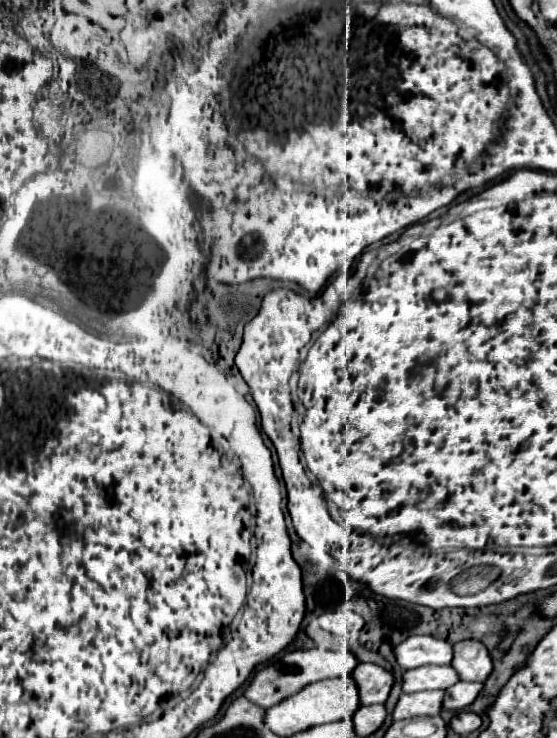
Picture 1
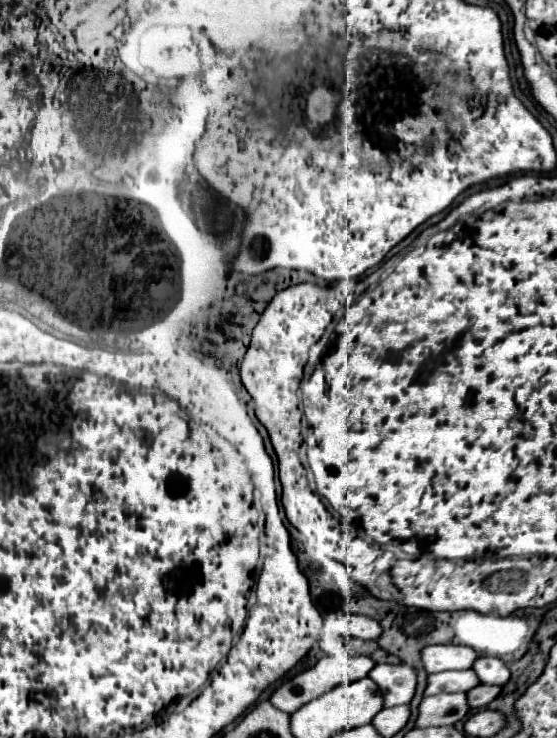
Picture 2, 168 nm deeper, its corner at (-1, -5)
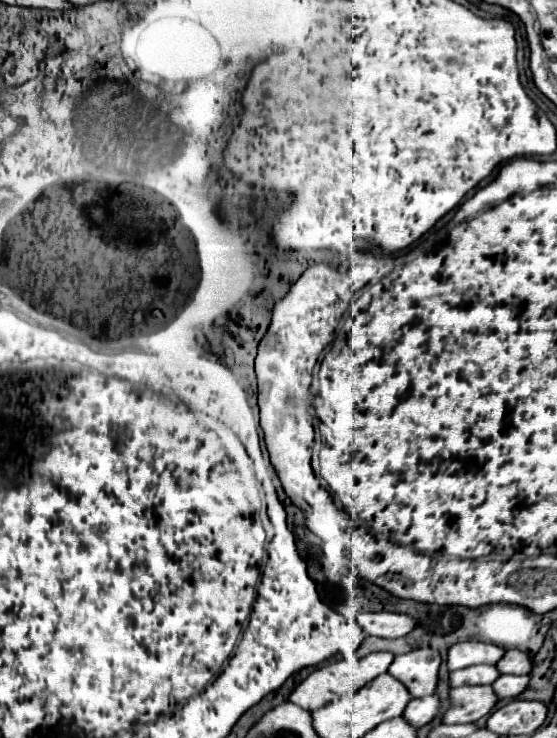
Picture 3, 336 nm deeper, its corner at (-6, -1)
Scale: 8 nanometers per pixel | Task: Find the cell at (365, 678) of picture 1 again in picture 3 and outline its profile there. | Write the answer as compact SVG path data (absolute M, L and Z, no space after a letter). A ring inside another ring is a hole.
M420 647L410 653L398 655L388 673L402 681L414 697L432 695L438 687L442 657L432 647Z

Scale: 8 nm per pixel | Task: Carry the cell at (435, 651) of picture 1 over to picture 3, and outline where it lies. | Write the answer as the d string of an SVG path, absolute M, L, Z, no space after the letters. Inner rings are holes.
M478 639L456 643L448 651L448 671L464 669L478 663L498 663L498 659L502 659L504 653L506 651L502 647Z

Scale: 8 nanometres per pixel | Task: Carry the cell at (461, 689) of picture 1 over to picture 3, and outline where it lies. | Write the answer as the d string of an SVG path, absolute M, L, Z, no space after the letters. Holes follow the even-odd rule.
M502 675L498 681L492 683L492 687L500 699L504 697L514 699L528 687L528 681L530 681L528 675Z

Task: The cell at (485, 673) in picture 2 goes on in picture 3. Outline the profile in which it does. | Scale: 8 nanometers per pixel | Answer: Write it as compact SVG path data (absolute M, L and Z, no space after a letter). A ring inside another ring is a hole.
M510 649L506 655L498 661L496 665L502 675L512 673L512 675L526 675L532 671L532 657L520 649Z

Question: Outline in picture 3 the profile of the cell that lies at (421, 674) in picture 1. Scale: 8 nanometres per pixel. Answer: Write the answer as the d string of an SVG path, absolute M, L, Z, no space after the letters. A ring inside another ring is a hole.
M474 665L464 667L450 673L450 687L462 687L462 685L488 685L494 683L500 677L500 671L496 665Z

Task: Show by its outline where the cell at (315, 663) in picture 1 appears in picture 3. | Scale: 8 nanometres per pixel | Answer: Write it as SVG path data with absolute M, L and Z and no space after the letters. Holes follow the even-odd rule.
M370 653L366 655L364 659L358 659L358 661L336 661L336 663L330 663L330 665L324 665L320 669L316 669L314 673L310 673L296 689L294 693L290 695L290 701L300 705L302 709L308 709L308 711L316 711L320 707L324 707L324 703L332 703L334 699L340 699L342 695L348 695L348 693L354 693L358 691L362 685L370 683L372 679L376 679L376 675L382 675L388 671L390 663L392 663L394 655L392 653Z

